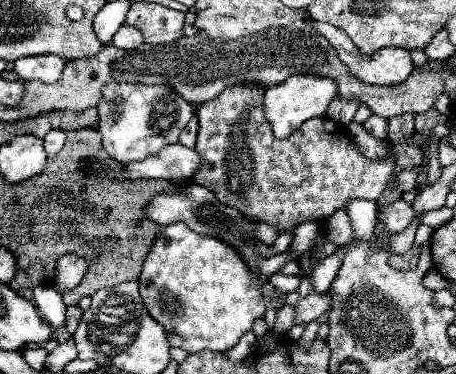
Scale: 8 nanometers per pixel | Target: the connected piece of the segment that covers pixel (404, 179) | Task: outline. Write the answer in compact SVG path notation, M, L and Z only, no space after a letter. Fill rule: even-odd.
M411 168L411 170L405 170L401 174L397 174L397 182L399 182L399 190L401 192L409 192L409 190L415 190L417 186L417 168Z

